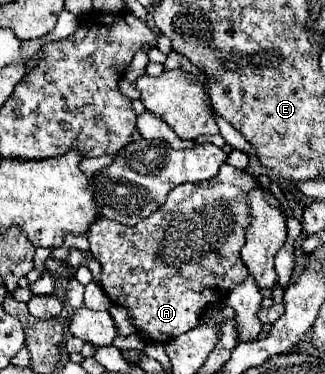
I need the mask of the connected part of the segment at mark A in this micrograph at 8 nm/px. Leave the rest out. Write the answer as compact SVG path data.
M223 164L217 176L199 184L181 184L169 192L165 204L153 212L149 218L141 220L135 228L127 228L119 222L97 218L87 230L89 250L95 260L101 264L99 286L107 294L107 298L123 306L131 322L135 324L139 336L147 344L165 344L165 340L173 340L179 334L195 328L199 318L213 304L221 304L227 300L227 292L247 280L249 272L239 256L245 244L245 230L251 224L251 208L247 208L247 192L259 186L257 178L245 170L237 170L233 166Z

